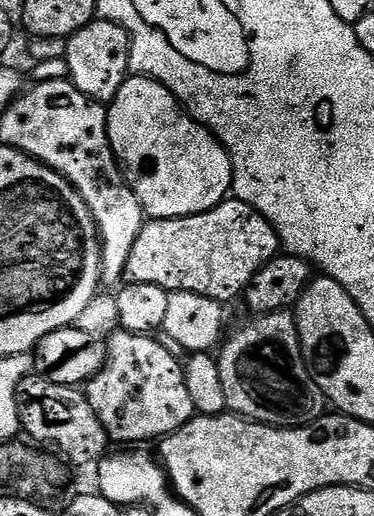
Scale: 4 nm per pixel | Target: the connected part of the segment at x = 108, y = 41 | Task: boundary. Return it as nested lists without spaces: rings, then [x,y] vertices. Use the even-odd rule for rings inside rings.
[[[96,18],[81,26],[74,34],[66,37],[67,64],[66,75],[81,94],[85,94],[90,100],[109,102],[121,90],[126,82],[131,67],[129,66],[129,54],[131,53],[131,36],[121,26],[102,18]]]

